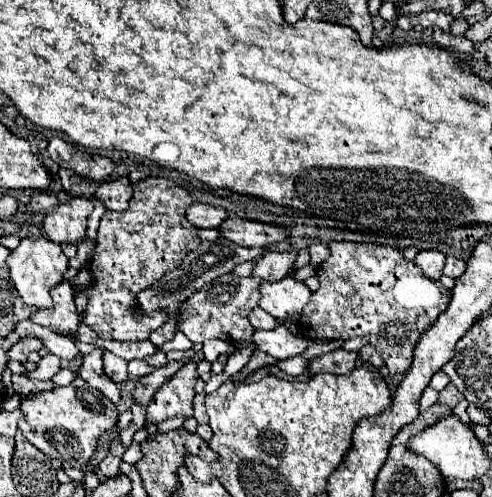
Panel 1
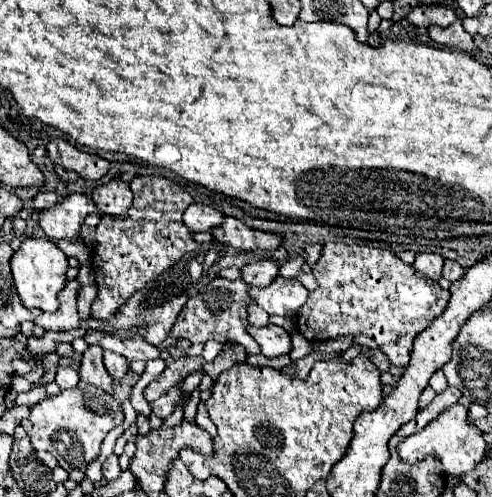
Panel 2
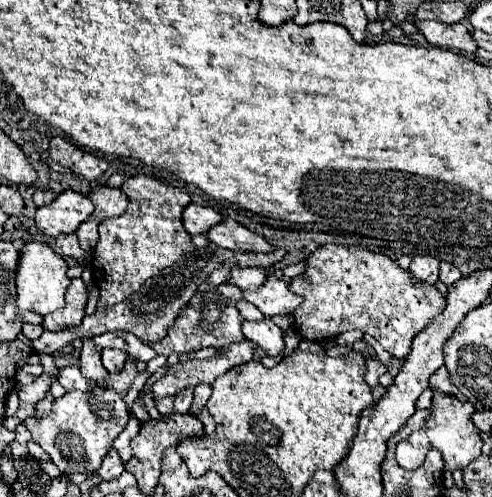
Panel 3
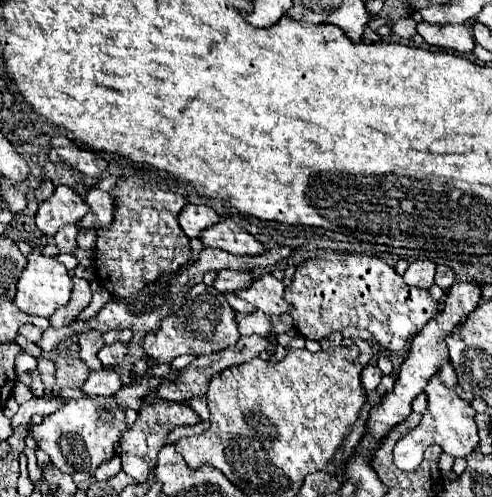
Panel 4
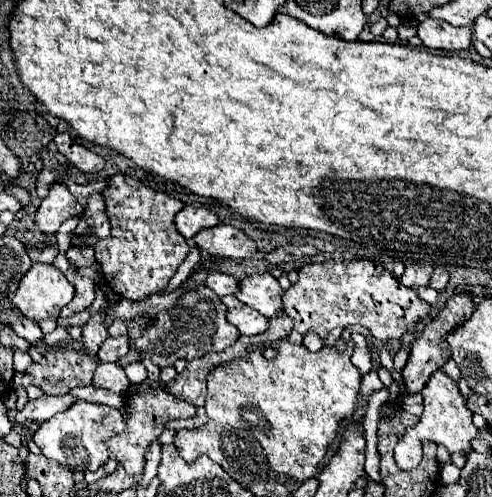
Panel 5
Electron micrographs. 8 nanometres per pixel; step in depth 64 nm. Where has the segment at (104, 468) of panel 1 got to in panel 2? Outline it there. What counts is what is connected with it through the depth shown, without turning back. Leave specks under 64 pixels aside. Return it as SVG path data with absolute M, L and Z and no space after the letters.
M112 454L110 458L106 458L104 460L104 464L102 464L102 474L104 474L104 480L114 480L114 478L118 478L120 476L120 466L118 466L118 456L116 454Z

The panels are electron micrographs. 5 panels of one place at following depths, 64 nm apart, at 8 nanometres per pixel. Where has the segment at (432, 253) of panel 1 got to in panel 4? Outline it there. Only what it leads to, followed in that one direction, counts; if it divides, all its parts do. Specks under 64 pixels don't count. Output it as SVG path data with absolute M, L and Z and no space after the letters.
M416 260L408 266L406 274L402 276L408 286L418 286L418 288L428 288L434 284L434 272L436 264L430 260Z

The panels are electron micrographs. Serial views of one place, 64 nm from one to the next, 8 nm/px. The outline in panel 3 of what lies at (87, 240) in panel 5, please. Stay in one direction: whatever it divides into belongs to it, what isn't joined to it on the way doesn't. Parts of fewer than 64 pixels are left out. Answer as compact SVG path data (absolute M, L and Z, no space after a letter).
M106 186L94 188L94 192L90 194L90 200L94 204L92 218L96 222L102 222L106 218L116 218L124 214L128 206L128 198L118 188L106 188Z

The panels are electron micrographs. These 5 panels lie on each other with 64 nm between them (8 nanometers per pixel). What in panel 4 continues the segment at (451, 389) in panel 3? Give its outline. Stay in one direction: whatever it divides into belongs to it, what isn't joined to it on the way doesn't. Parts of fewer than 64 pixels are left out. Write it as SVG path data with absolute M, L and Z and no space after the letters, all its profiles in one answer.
M448 362L448 364L444 364L442 368L440 368L440 378L442 378L442 382L446 384L446 386L456 386L458 384L458 378L456 378L456 372L454 372L454 368L452 368L452 364Z

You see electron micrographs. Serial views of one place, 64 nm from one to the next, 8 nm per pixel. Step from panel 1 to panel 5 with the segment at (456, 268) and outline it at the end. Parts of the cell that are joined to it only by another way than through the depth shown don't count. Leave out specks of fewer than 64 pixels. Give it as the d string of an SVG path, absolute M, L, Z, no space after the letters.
M434 268L428 286L434 290L442 290L442 288L446 288L446 284L448 284L448 272L444 268Z

